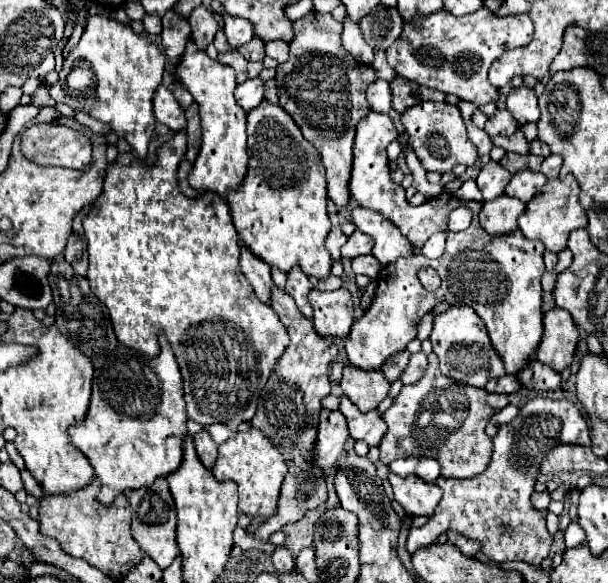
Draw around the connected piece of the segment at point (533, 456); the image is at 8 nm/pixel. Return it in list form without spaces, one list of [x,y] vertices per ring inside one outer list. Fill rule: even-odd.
[[[536,396],[528,400],[516,420],[498,428],[496,436],[492,438],[492,460],[482,474],[466,480],[444,476],[436,480],[444,496],[430,520],[422,528],[410,530],[406,550],[412,554],[414,550],[436,542],[442,532],[456,530],[468,538],[478,540],[482,544],[482,552],[496,564],[524,560],[540,566],[540,562],[550,554],[552,536],[546,530],[548,510],[536,510],[530,496],[534,494],[542,458],[550,448],[562,442],[584,446],[590,444],[590,430],[578,406],[566,398],[554,400]],[[504,526],[512,526],[512,530],[504,530]]]

